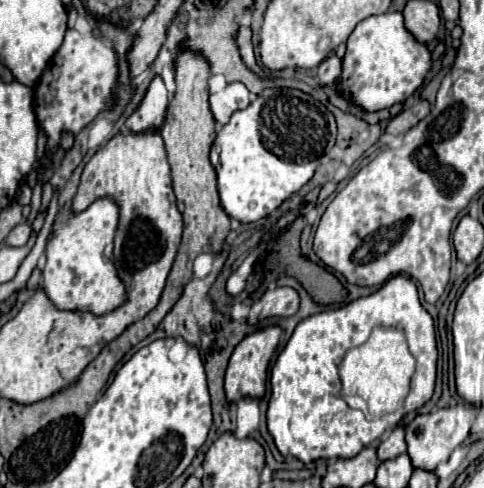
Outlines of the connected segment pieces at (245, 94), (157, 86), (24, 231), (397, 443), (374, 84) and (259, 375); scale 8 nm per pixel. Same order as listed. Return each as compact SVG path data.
M230 83L224 91L210 95L210 109L218 123L226 125L234 111L250 105L250 91L242 83Z
M156 75L148 85L142 103L126 119L126 129L132 133L140 133L146 129L160 129L164 123L166 107L168 107L168 91L162 77Z
M22 221L22 223L18 223L18 225L8 233L6 245L10 245L10 247L22 247L22 245L26 245L28 237L30 237L30 225L28 225L26 221Z
M396 427L394 431L390 431L388 437L382 439L382 443L378 445L378 461L388 461L388 459L394 459L398 455L406 453L406 441L404 441L404 429L402 427Z
M384 13L364 19L350 35L338 87L346 99L366 111L388 109L394 103L408 99L422 85L430 65L432 59L428 47L418 43L414 35L406 31L402 13Z
M278 325L274 327L266 327L266 329L260 329L256 333L250 333L248 337L244 337L232 357L230 357L230 363L228 363L228 369L226 369L226 399L232 403L232 401L240 401L244 397L252 397L252 399L262 399L264 393L266 393L266 377L268 377L268 367L270 367L270 359L278 347L278 341L280 341L280 333L282 329Z

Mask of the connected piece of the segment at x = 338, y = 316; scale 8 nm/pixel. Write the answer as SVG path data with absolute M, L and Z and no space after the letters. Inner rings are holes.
M402 275L386 281L376 293L356 299L344 307L316 313L300 321L278 355L272 371L270 385L272 397L268 405L268 431L282 455L292 455L302 463L316 459L352 459L362 447L378 439L392 423L394 417L366 419L362 411L350 409L344 399L338 399L340 377L338 365L350 347L362 345L374 327L402 327L416 357L416 373L412 375L410 393L404 399L402 411L412 413L430 401L436 385L436 337L430 313L420 305L416 285Z

